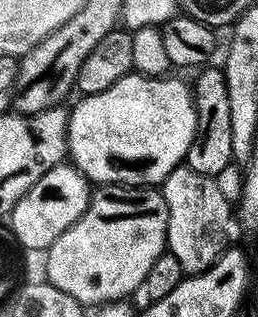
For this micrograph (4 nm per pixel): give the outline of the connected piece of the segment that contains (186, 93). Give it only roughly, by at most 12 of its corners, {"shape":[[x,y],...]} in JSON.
{"shape":[[131,73],[69,108],[91,184],[161,185],[198,128],[189,82]]}

